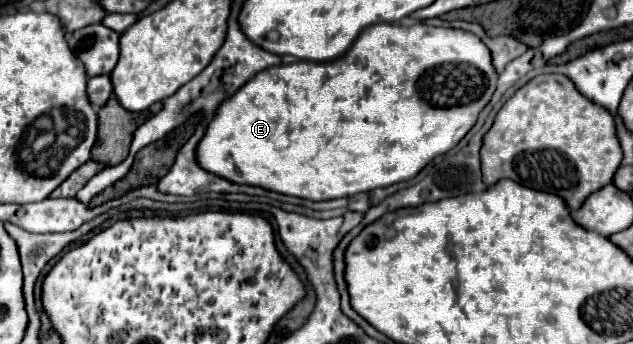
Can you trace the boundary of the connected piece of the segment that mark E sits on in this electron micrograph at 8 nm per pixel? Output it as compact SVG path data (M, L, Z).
M405 17L395 23L378 23L366 27L358 39L352 43L352 47L346 51L346 55L334 59L332 63L314 63L314 61L298 61L290 65L278 65L268 71L260 71L260 75L252 77L248 85L240 87L236 95L224 101L220 105L218 113L210 121L204 139L198 147L198 163L212 171L214 175L222 175L228 181L234 183L246 183L246 185L258 185L270 191L278 191L284 195L294 195L310 201L326 201L326 199L338 199L338 197L350 197L356 193L372 191L376 187L388 187L398 181L406 181L416 177L434 157L444 155L446 151L454 149L460 139L474 127L480 111L490 103L494 91L496 91L496 71L492 65L490 49L482 43L482 39L470 31L464 29L450 29L450 27L433 27L423 21L411 22L412 17Z

